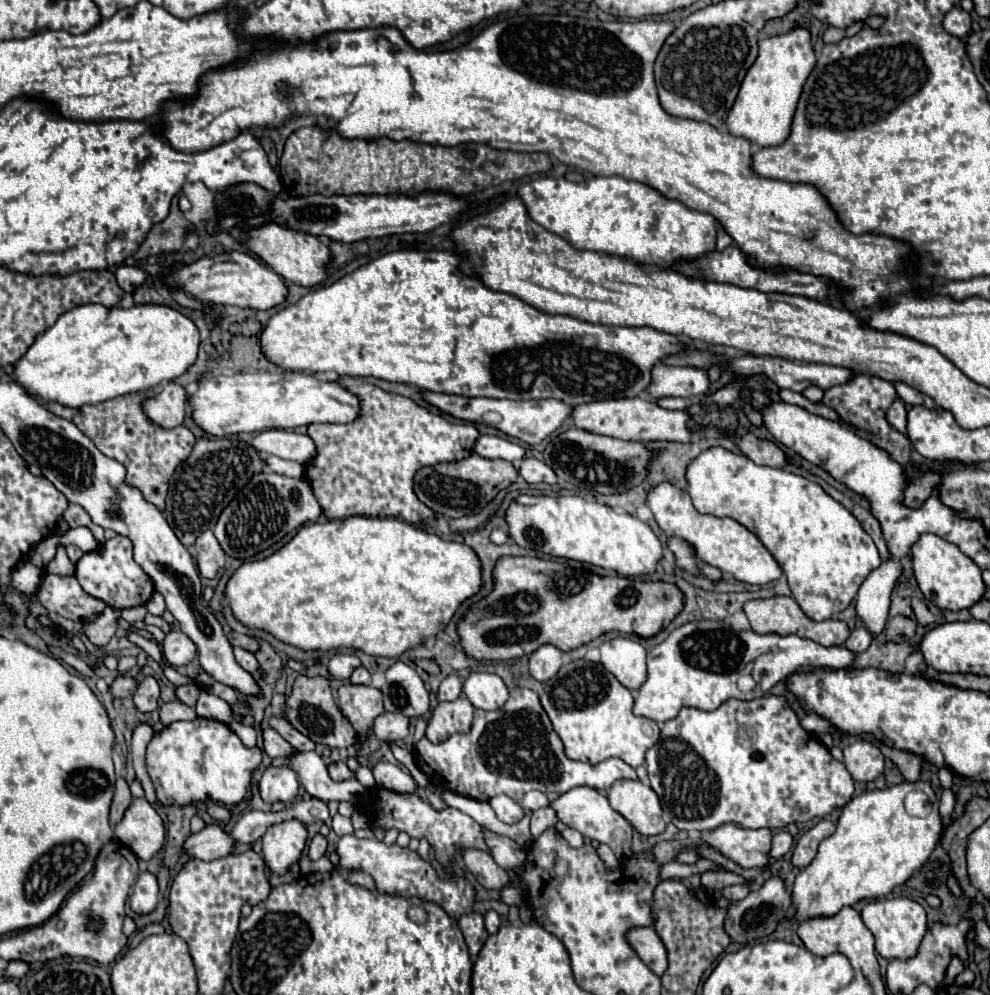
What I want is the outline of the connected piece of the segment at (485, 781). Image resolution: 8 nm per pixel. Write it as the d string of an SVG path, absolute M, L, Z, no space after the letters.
M514 688L508 702L496 712L476 710L468 734L454 734L440 744L432 744L424 736L414 746L414 760L436 788L470 796L474 800L490 800L496 794L508 794L514 800L522 800L530 790L564 794L574 786L608 790L614 780L638 780L636 770L622 758L608 758L600 764L566 758L564 744L556 736L538 694L528 688Z

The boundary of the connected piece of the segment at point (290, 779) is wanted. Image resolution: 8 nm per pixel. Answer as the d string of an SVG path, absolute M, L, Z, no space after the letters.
M270 766L260 780L260 796L264 802L292 802L298 794L298 776L288 766Z

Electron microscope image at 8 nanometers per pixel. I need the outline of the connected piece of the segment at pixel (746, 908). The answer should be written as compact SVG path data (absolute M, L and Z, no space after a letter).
M774 876L774 878L766 880L762 888L752 890L744 900L732 902L728 906L728 914L724 918L724 930L732 938L732 942L738 942L738 944L746 944L756 938L764 938L774 932L776 924L786 916L786 910L790 908L790 904L792 904L790 892L786 890L782 878Z

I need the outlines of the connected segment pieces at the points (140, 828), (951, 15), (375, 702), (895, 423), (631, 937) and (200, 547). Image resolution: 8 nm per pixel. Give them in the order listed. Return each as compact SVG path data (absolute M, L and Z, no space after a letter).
M134 798L122 822L114 828L114 838L128 846L138 858L150 860L162 850L166 830L154 806L146 798Z
M954 6L942 20L942 28L956 36L956 38L966 38L970 32L970 14L966 10L962 10L960 6Z
M342 686L338 690L338 704L360 736L370 734L372 720L384 712L382 692L372 686Z
M896 400L896 402L888 408L886 420L888 420L888 424L890 424L894 430L906 434L906 406L904 406L902 400Z
M636 926L626 932L626 942L634 948L634 952L640 956L640 960L656 974L662 976L668 968L666 948L662 940L656 936L654 928L650 926Z
M204 530L196 542L196 552L198 552L198 570L204 578L214 578L226 564L226 554L220 548L216 536L212 530Z

